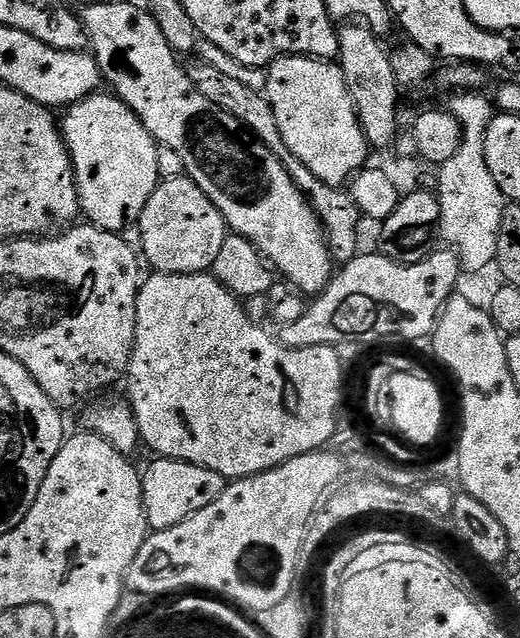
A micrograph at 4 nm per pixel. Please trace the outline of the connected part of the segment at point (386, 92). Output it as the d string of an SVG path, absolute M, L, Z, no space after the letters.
M347 23L338 28L340 39L340 51L337 56L337 63L344 73L345 82L348 85L349 94L357 108L357 117L364 129L365 137L372 148L383 149L393 141L396 142L397 135L397 103L399 101L399 84L394 74L391 56L388 50L385 51L382 40L368 26L359 23Z

